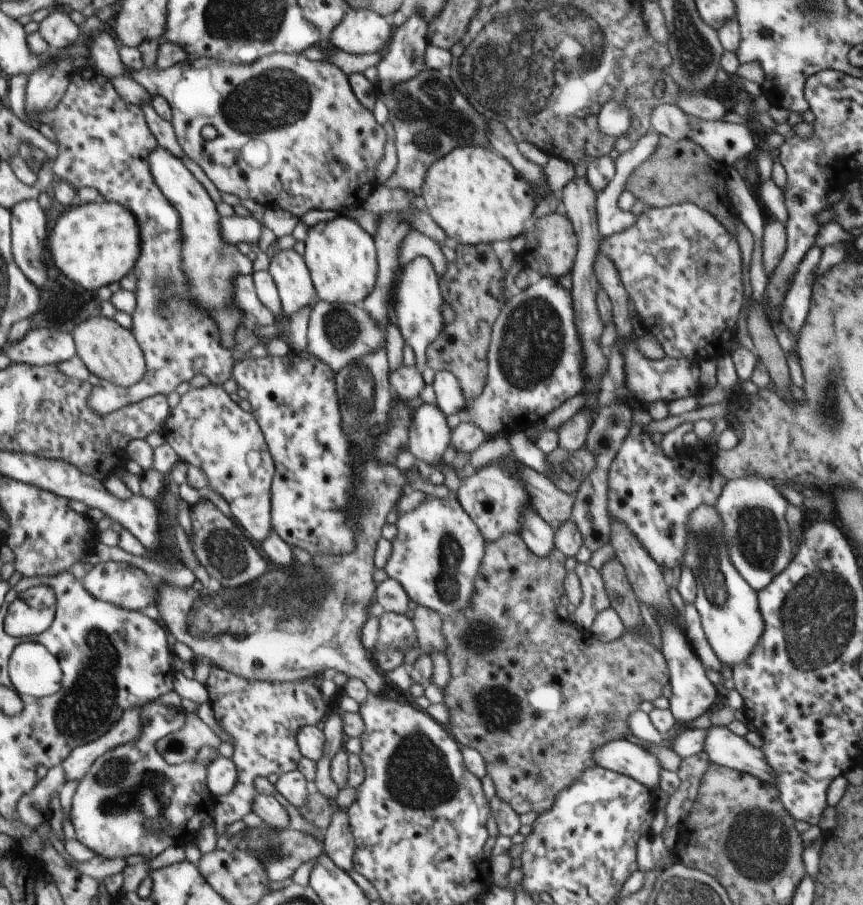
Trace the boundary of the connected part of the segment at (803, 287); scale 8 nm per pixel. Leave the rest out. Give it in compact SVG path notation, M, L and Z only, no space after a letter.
M815 244L804 255L798 270L795 272L791 287L786 293L781 310L781 322L795 333L799 332L806 322L815 273L821 259L822 245Z

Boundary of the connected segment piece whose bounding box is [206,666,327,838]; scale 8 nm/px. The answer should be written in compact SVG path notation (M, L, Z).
M213 666L207 680L207 689L211 692L211 702L216 720L220 722L222 728L234 737L234 754L232 762L237 768L237 781L231 793L217 800L217 809L214 810L214 828L218 838L226 832L230 824L236 820L242 820L253 810L253 800L258 794L256 780L268 778L270 774L280 776L288 771L297 768L299 760L303 757L297 743L298 731L305 726L316 726L320 720L326 719L327 698L322 694L318 686L319 679L301 681L260 681L258 679L245 679L241 675L235 675Z

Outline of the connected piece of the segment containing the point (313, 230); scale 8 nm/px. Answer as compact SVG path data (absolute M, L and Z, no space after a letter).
M338 214L333 220L319 222L308 229L304 260L311 274L317 298L335 304L359 305L374 290L377 281L377 248L373 236L350 216Z

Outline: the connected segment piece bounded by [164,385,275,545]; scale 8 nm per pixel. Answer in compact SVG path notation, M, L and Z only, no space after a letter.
M222 385L190 388L180 397L164 433L180 460L204 471L210 488L229 504L233 519L261 545L273 531L271 482L275 464L257 418L232 402Z

